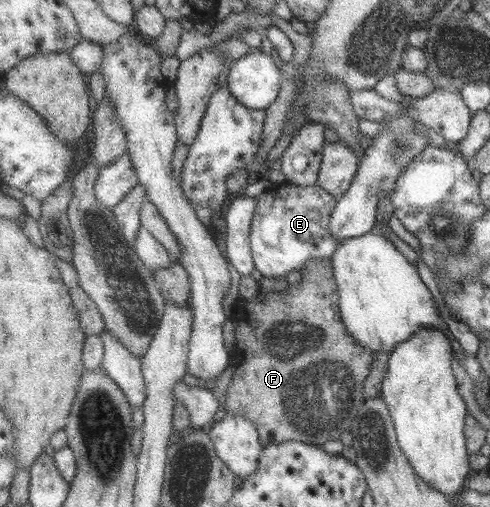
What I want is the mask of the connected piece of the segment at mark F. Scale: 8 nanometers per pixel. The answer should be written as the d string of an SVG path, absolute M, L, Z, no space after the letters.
M332 258L310 260L302 272L301 282L289 285L285 291L261 292L250 300L237 301L232 317L236 321L236 349L242 360L226 390L225 415L244 415L253 420L265 445L300 440L324 446L351 430L367 400L365 384L373 370L376 352L364 348L342 320L341 297Z

